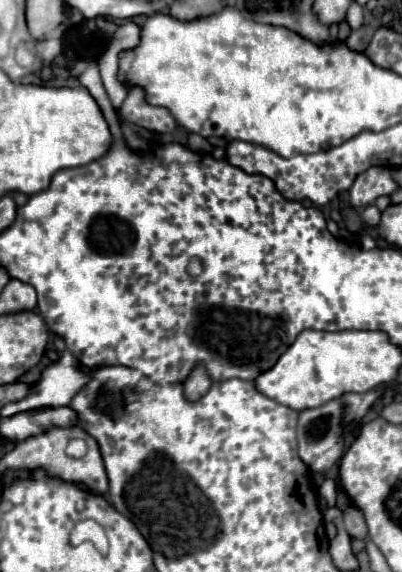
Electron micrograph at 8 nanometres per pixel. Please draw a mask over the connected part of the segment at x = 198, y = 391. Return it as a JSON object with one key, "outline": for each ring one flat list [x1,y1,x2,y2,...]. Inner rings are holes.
{"outline":[[196,367,184,381,184,397,188,397,188,401,198,401,210,389,210,385,212,385,212,381,210,381,206,369]]}

